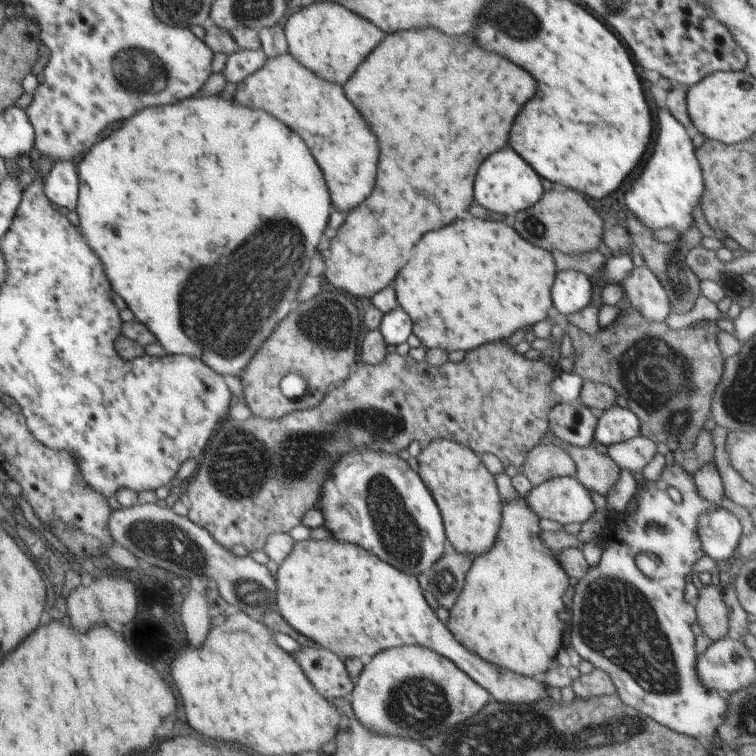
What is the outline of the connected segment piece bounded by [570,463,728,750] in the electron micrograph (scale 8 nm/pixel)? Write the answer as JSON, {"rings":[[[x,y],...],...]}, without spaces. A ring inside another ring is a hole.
{"rings":[[[675,463],[664,466],[658,480],[644,480],[642,485],[638,484],[634,498],[636,506],[629,511],[630,516],[626,516],[626,524],[609,524],[605,528],[600,535],[603,546],[600,561],[590,567],[574,587],[570,644],[584,660],[610,676],[615,692],[626,706],[678,734],[692,736],[710,750],[714,747],[722,720],[726,720],[728,697],[706,690],[696,674],[697,654],[692,624],[697,621],[697,614],[695,602],[687,602],[684,598],[684,586],[686,576],[705,555],[698,534],[698,520],[702,514],[716,510],[719,505],[702,498],[696,490],[694,475]],[[646,550],[654,552],[662,560],[662,566],[666,568],[664,578],[646,578],[636,566],[636,554]]]}

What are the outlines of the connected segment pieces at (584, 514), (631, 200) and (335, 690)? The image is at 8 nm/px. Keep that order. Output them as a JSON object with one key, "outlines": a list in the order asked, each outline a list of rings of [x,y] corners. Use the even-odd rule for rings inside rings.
{"outlines":[[[[575,476],[546,480],[528,492],[526,502],[538,518],[549,518],[563,525],[582,524],[597,509],[590,491]]],[[[658,106],[657,117],[658,139],[654,152],[649,160],[646,160],[630,192],[626,192],[624,202],[629,211],[646,228],[652,231],[674,228],[679,235],[682,235],[695,224],[692,212],[698,204],[700,205],[704,194],[703,172],[696,158],[696,148],[692,145],[691,131],[684,128],[665,107]]],[[[318,645],[304,646],[298,653],[290,654],[304,671],[310,684],[327,701],[348,698],[354,688],[344,660],[334,652]]]]}

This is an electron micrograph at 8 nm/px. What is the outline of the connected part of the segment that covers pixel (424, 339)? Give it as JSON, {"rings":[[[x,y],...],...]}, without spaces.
{"rings":[[[468,218],[428,232],[424,236],[424,248],[432,254],[428,256],[428,264],[432,262],[436,266],[434,270],[422,270],[422,240],[416,244],[412,258],[398,272],[393,287],[399,306],[412,319],[413,333],[420,339],[421,346],[469,352],[550,317],[554,309],[552,285],[558,271],[552,254],[522,240],[522,236],[504,222],[510,224],[498,219],[494,222]]]}

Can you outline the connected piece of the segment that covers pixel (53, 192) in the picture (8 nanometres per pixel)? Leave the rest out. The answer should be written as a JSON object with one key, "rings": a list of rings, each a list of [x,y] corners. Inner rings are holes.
{"rings":[[[56,162],[50,170],[46,184],[46,196],[60,208],[67,208],[70,212],[76,210],[78,198],[78,174],[71,162]]]}

